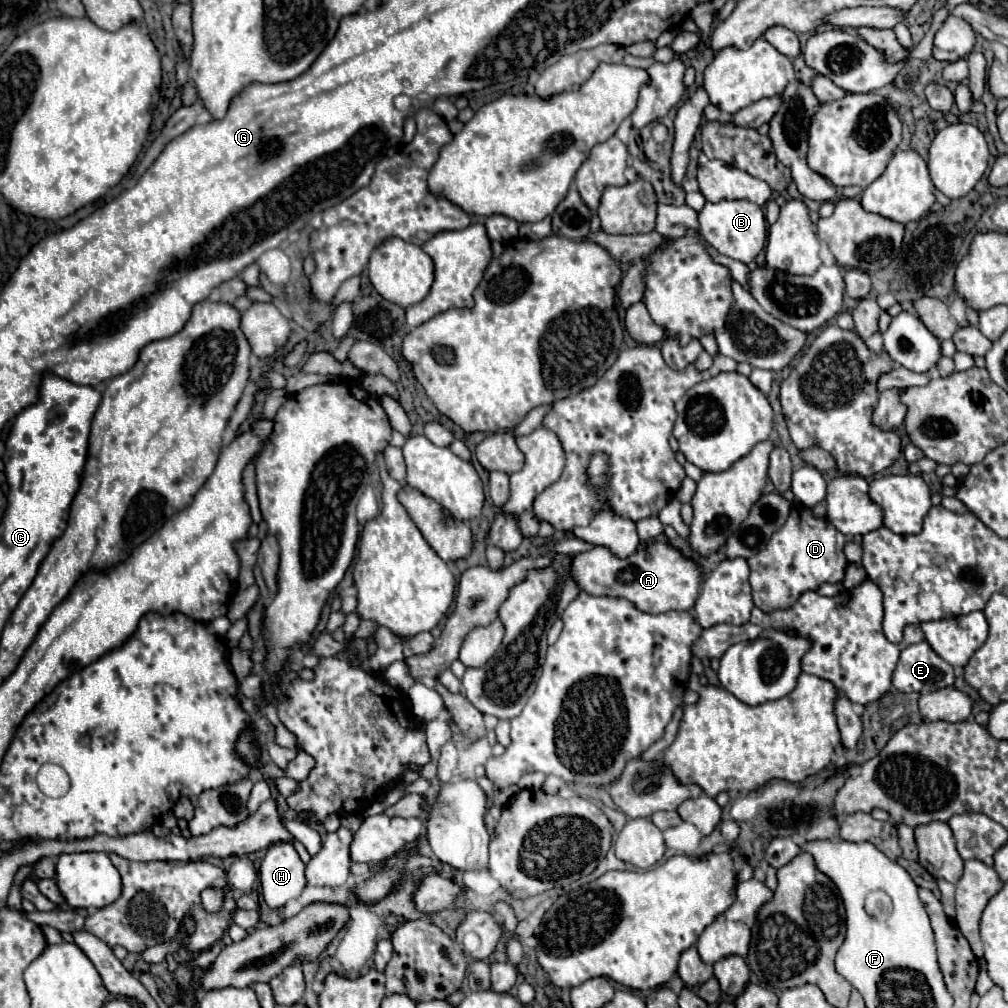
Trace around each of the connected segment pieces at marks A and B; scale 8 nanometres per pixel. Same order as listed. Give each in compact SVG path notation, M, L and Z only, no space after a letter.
M653 542L645 550L631 554L629 558L615 558L609 550L595 546L587 552L573 556L569 574L575 584L591 596L611 596L625 598L635 608L647 614L663 614L669 610L691 610L701 586L701 568L681 556L669 544Z
M721 200L715 204L707 202L699 212L699 224L705 242L709 242L717 252L745 264L751 264L755 260L767 240L767 222L763 208L749 200Z

